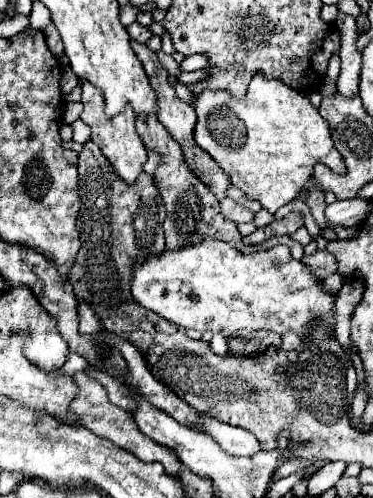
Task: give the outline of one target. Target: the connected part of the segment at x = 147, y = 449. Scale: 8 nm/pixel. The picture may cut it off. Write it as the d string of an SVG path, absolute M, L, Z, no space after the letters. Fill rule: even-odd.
M78 371L72 375L74 383L78 385L80 393L78 397L70 403L70 411L76 415L76 421L78 425L90 429L92 433L96 433L98 437L104 437L104 439L110 439L114 441L114 445L122 447L122 449L128 449L130 453L134 453L140 461L146 461L146 463L152 463L152 461L158 461L164 465L166 473L170 473L172 477L178 475L178 469L180 469L180 463L178 463L178 457L174 457L174 453L170 453L170 449L164 449L162 445L150 441L146 435L142 435L134 423L134 417L128 415L128 413L122 413L122 409L118 409L116 405L110 405L110 401L106 401L106 391L102 391L102 387L98 385L98 381L94 381L92 377L86 377L84 371Z

